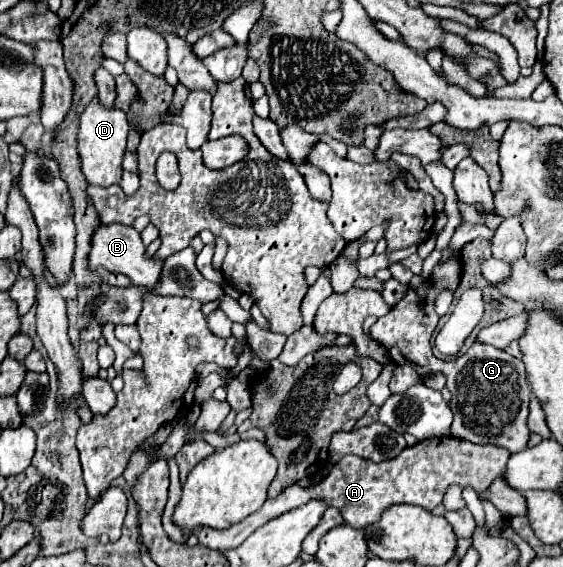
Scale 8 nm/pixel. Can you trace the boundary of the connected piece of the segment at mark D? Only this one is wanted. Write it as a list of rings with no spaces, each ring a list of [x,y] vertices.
[[[92,99],[90,105],[80,115],[80,133],[78,133],[78,153],[82,159],[82,173],[88,183],[108,187],[122,181],[122,159],[126,153],[126,137],[130,125],[126,113],[120,109],[106,109]]]

